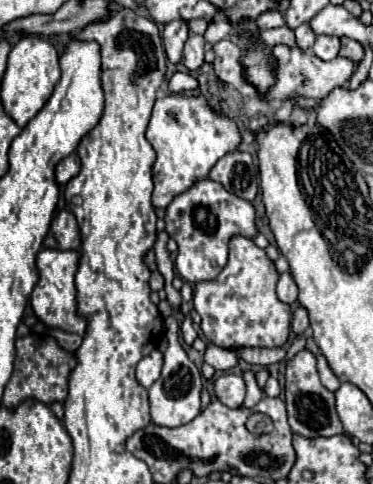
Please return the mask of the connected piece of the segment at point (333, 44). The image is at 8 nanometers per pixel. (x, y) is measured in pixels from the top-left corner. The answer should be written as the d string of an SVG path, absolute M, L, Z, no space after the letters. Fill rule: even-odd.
M318 36L314 44L314 54L322 60L332 60L340 52L340 38L336 36Z

